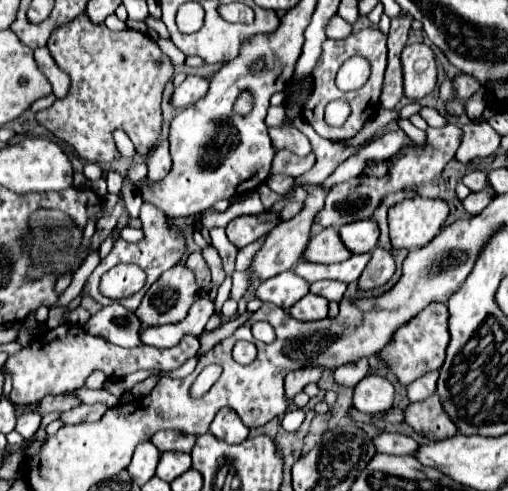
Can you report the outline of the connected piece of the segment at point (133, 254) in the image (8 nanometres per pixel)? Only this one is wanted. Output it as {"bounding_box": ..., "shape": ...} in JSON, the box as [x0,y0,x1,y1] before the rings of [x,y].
{"bounding_box":[86,204,186,310],"shape":[[[142,204],[142,228],[144,228],[144,234],[146,234],[142,242],[136,242],[136,244],[130,244],[130,242],[116,242],[114,248],[112,248],[112,252],[110,252],[104,260],[100,260],[100,264],[96,266],[96,270],[92,272],[92,276],[88,278],[88,282],[86,282],[88,294],[92,294],[94,300],[100,302],[102,306],[108,306],[108,304],[112,302],[112,300],[106,300],[104,294],[100,292],[100,278],[102,278],[102,274],[108,272],[112,266],[122,264],[122,262],[126,262],[126,264],[138,264],[138,266],[146,272],[146,276],[148,276],[146,286],[144,286],[140,292],[136,292],[134,296],[128,296],[128,298],[124,298],[124,300],[118,300],[118,302],[120,302],[122,306],[126,306],[128,310],[136,310],[136,308],[140,306],[144,294],[148,292],[148,288],[158,280],[158,276],[160,276],[162,272],[166,272],[170,266],[176,266],[176,264],[182,260],[182,256],[186,254],[184,232],[182,232],[176,224],[172,224],[170,218],[168,218],[160,208],[156,208],[156,206],[152,206],[152,204]]]}

